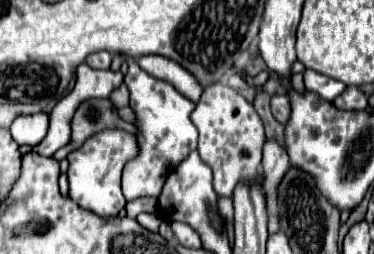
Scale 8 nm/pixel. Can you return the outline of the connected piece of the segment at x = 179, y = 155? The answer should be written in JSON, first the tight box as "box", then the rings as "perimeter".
{"box":[122,56,198,200],"perimeter":[[[128,56],[126,62],[130,70],[124,76],[124,84],[130,90],[130,108],[136,112],[138,118],[140,154],[124,168],[122,190],[126,200],[134,200],[140,196],[158,198],[168,168],[176,168],[198,146],[198,128],[190,122],[190,114],[194,112],[196,104],[180,94],[172,84],[144,72],[132,56]]]}

